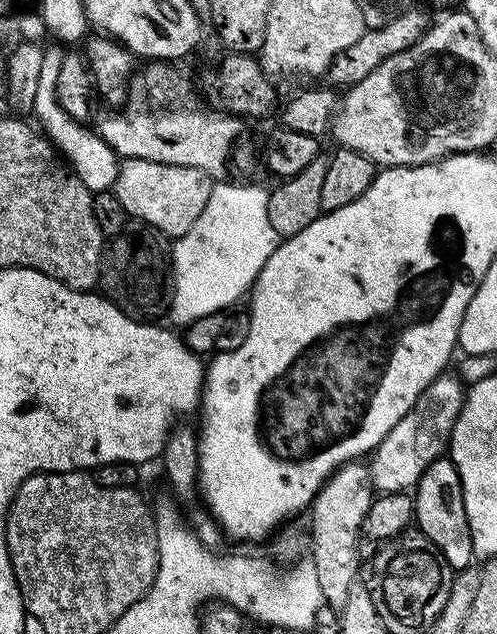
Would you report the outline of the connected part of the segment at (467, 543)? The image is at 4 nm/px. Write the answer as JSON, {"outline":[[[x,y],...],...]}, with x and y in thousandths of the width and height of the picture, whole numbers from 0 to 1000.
{"outline":[[[877,724],[851,746],[835,770],[835,825],[861,850],[891,872],[913,902],[930,901],[954,886],[948,860],[948,834],[940,822],[940,803],[932,797],[932,765],[911,726]]]}

